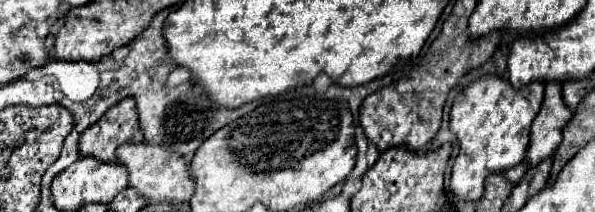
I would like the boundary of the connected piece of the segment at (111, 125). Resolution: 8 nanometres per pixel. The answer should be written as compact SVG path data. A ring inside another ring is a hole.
M125 98L109 108L99 122L87 128L79 140L81 156L93 156L101 162L113 162L117 146L123 142L141 142L143 132L137 120L133 98Z

